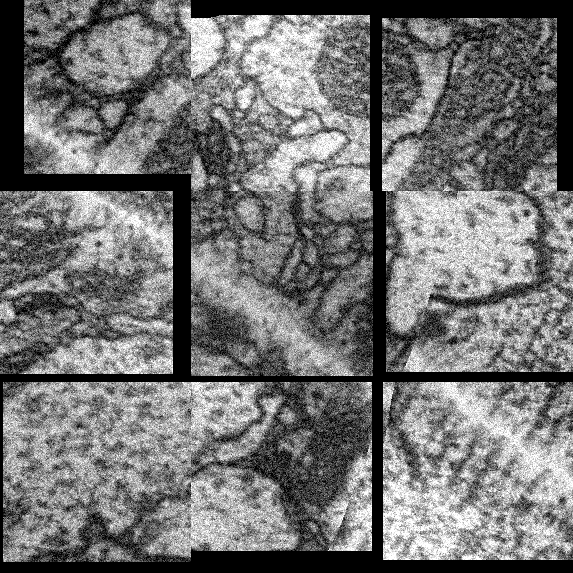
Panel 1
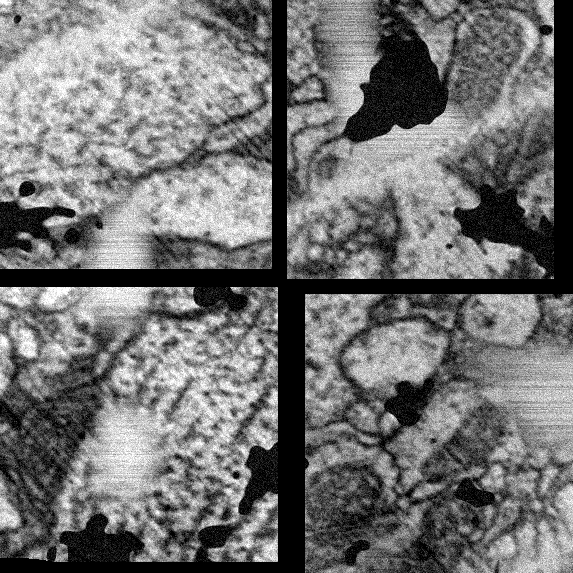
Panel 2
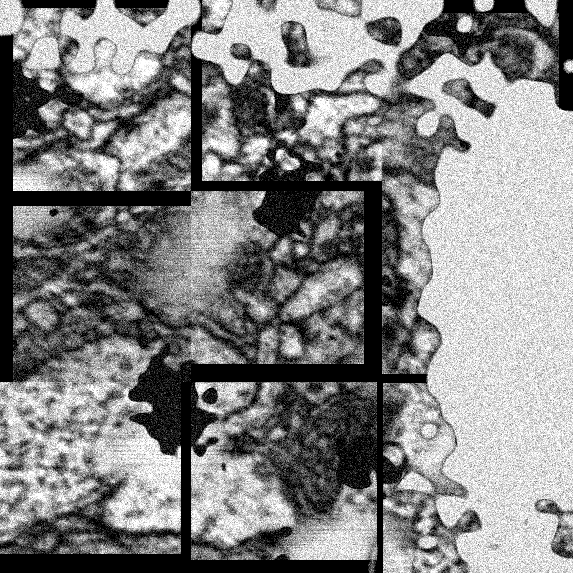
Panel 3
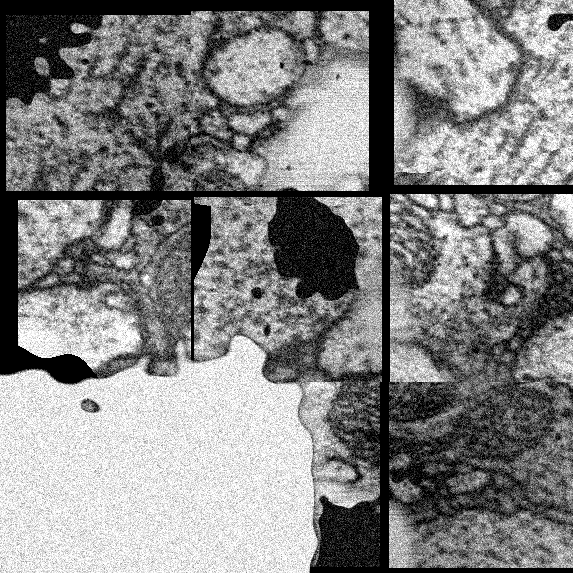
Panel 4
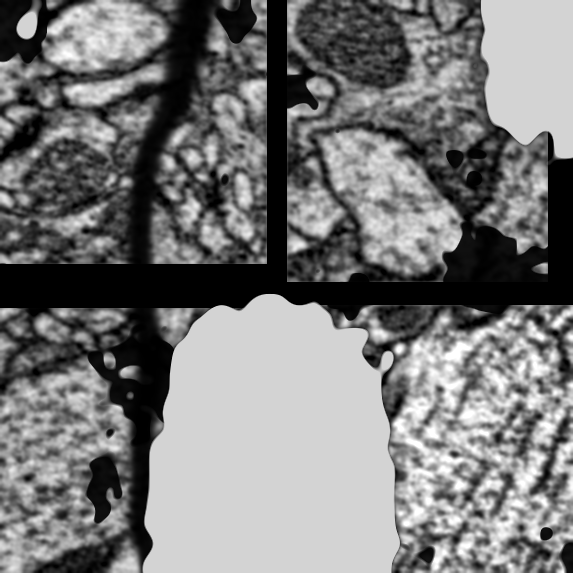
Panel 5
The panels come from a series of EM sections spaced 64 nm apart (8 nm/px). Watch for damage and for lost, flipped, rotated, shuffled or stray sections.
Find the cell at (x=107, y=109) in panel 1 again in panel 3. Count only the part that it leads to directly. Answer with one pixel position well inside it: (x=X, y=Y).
(x=102, y=133)

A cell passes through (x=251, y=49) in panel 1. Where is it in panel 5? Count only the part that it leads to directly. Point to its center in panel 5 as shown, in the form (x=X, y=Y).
(x=322, y=16)

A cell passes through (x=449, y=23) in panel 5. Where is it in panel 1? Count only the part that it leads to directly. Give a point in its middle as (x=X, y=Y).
(x=435, y=35)

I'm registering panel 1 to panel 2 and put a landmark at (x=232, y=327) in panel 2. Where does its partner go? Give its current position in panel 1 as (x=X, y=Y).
(x=517, y=307)

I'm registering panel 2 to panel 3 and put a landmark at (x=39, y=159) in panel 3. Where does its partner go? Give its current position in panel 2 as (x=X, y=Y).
(x=319, y=451)

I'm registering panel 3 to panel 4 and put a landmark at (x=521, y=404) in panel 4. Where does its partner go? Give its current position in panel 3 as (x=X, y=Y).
(x=165, y=232)

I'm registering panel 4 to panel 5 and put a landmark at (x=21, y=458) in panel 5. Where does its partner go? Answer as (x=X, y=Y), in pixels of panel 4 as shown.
(x=236, y=249)

